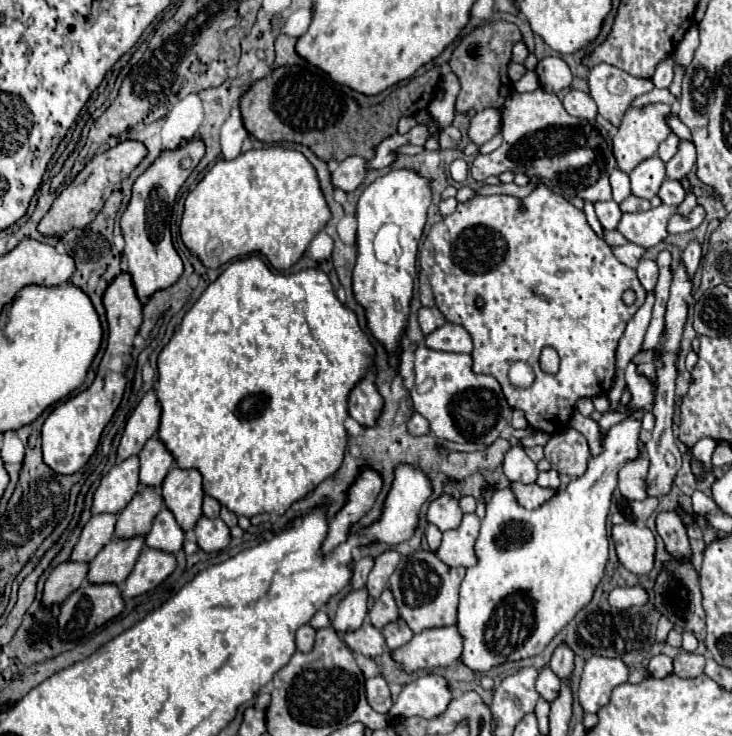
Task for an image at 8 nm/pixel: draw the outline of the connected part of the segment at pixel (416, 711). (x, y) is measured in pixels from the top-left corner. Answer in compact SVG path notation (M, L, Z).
M428 673L402 689L398 701L388 715L392 719L404 719L414 715L432 719L432 715L440 715L440 711L444 711L450 701L452 693L448 691L448 681L442 675Z

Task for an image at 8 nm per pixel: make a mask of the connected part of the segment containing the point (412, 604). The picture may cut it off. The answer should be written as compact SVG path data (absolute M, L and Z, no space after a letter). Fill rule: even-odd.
M420 551L404 557L390 577L390 589L398 603L402 619L414 633L432 627L456 625L458 589L466 575L464 567L448 567L432 551Z

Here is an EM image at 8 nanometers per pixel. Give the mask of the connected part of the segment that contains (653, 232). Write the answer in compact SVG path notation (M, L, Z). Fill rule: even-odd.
M660 205L660 207L652 207L648 211L640 211L640 213L622 213L620 223L618 223L618 231L630 241L636 243L640 247L654 247L660 241L666 239L668 231L668 219L672 217L674 209L668 205Z

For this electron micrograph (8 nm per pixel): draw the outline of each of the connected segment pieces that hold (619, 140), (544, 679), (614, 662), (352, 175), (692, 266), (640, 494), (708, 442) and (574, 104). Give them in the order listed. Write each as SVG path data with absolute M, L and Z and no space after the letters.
M650 103L644 107L630 107L622 119L622 125L618 127L618 133L614 135L614 157L622 171L630 173L638 163L652 157L658 151L658 145L672 133L668 127L668 115L672 113L672 107L666 103Z
M544 667L540 671L540 675L538 675L536 689L538 689L542 699L552 703L558 697L558 693L560 693L560 679L556 679L556 675L552 675L552 671L548 671L548 667Z
M608 657L588 659L578 689L578 701L584 713L598 713L600 707L610 703L612 689L626 681L628 681L628 667L620 663L620 659L608 659Z
M352 155L336 167L336 171L332 173L332 183L334 183L334 187L344 189L346 193L350 193L364 181L366 171L368 171L366 159Z
M690 241L688 247L684 249L682 253L682 259L684 263L688 263L688 271L696 271L698 265L700 265L700 257L702 257L702 245L698 241Z
M640 455L636 461L626 463L626 471L620 473L620 481L618 481L618 489L626 499L646 499L644 495L644 479L648 473L648 459L644 459L644 455Z
M712 437L700 439L700 441L694 445L694 449L692 449L692 455L696 455L696 459L700 459L700 461L708 463L708 459L712 457L712 451L714 451L714 447L716 447L716 441L714 441Z
M568 91L566 97L564 97L564 109L574 115L574 117L580 117L580 119L596 119L598 115L598 109L596 109L596 103L594 99L584 93L584 91Z

